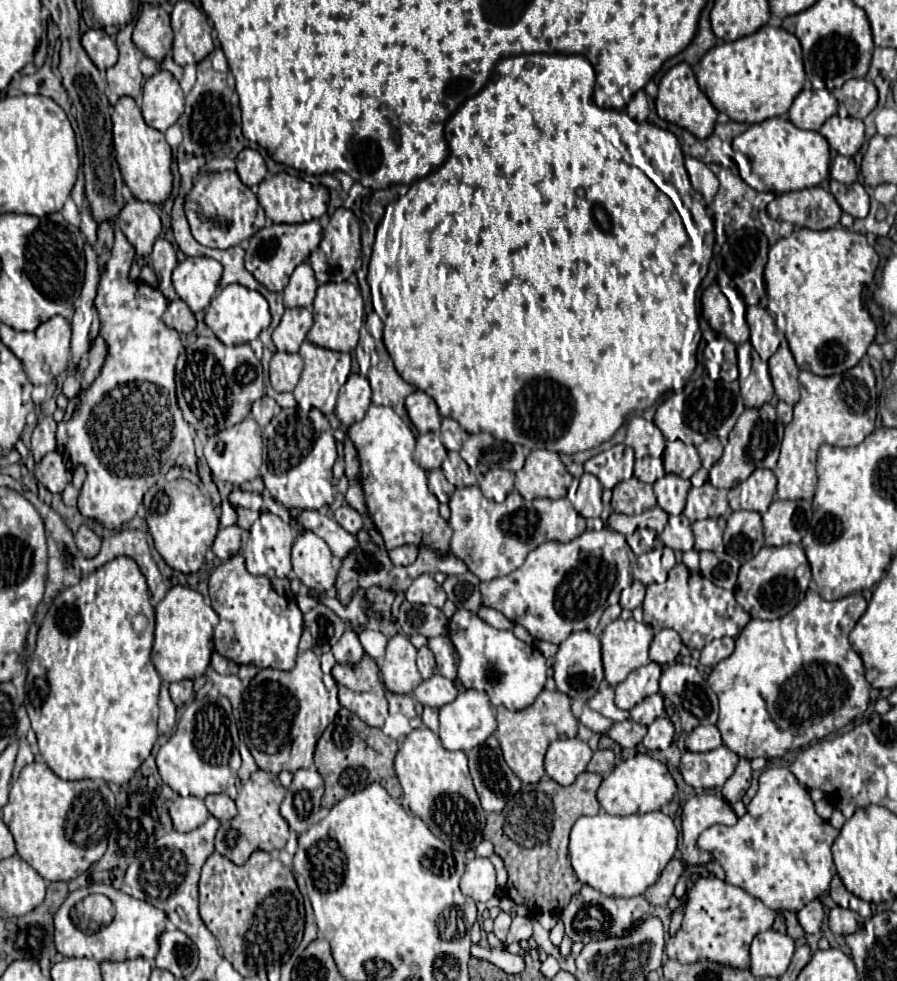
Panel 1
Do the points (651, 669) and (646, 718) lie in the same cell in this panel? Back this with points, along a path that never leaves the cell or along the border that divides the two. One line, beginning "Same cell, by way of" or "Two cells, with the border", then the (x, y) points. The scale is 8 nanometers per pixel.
Two cells, with the border (630, 711), (637, 704), (640, 704), (647, 696), (656, 694), (659, 691)

